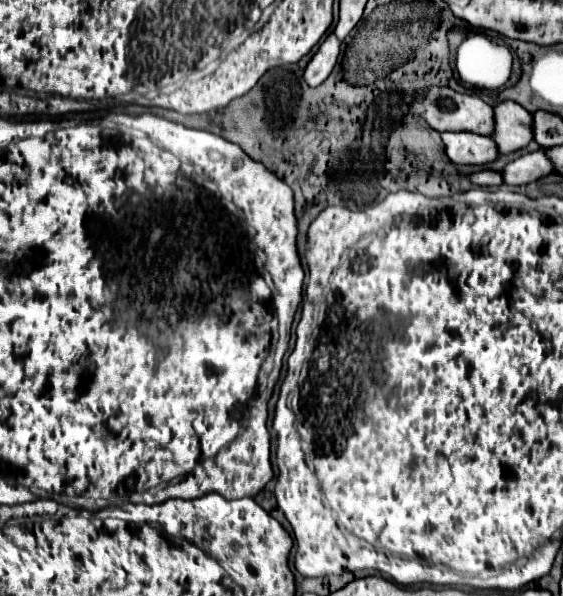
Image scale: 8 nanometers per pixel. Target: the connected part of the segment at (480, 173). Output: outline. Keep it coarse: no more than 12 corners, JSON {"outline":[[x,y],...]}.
{"outline":[[489,168],[471,172],[477,186],[503,184],[501,172]]}

